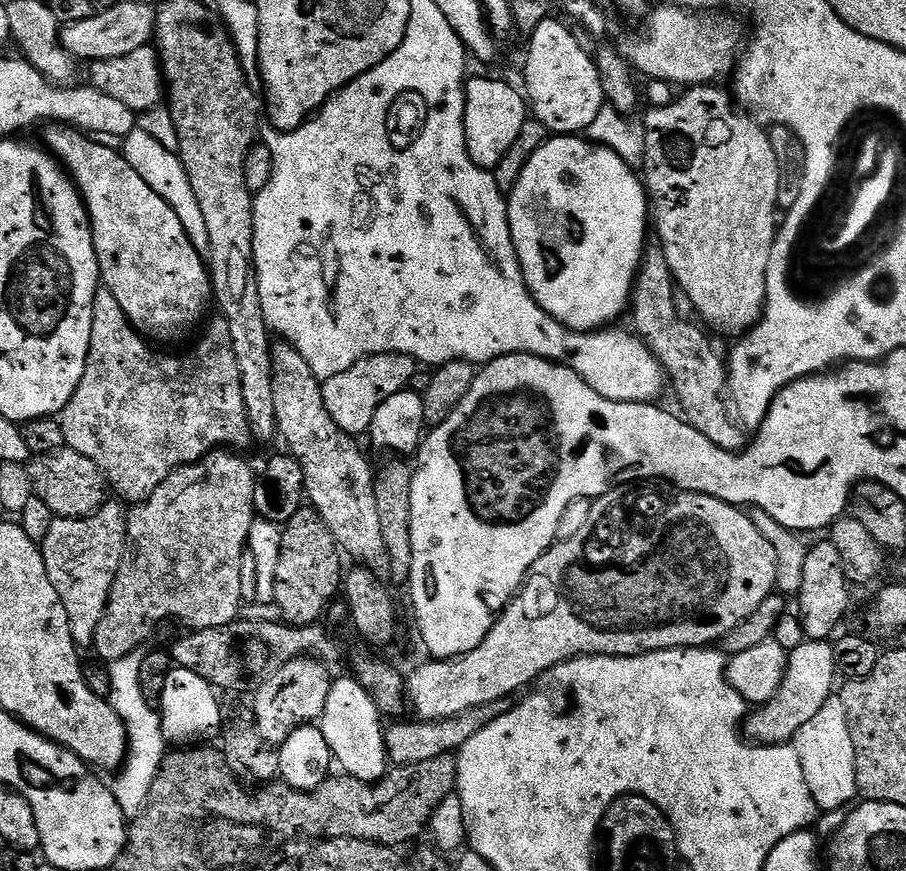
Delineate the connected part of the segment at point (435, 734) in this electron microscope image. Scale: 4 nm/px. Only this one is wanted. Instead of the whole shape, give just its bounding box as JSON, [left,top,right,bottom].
[383,700,510,766]

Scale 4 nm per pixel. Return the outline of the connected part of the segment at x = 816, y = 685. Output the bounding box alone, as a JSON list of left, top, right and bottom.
[743,640,838,744]

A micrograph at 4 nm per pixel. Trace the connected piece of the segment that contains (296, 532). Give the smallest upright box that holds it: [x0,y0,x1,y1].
[276,506,342,628]

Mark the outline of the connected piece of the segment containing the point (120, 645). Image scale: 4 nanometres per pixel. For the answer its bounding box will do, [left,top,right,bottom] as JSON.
[92,450,257,661]

